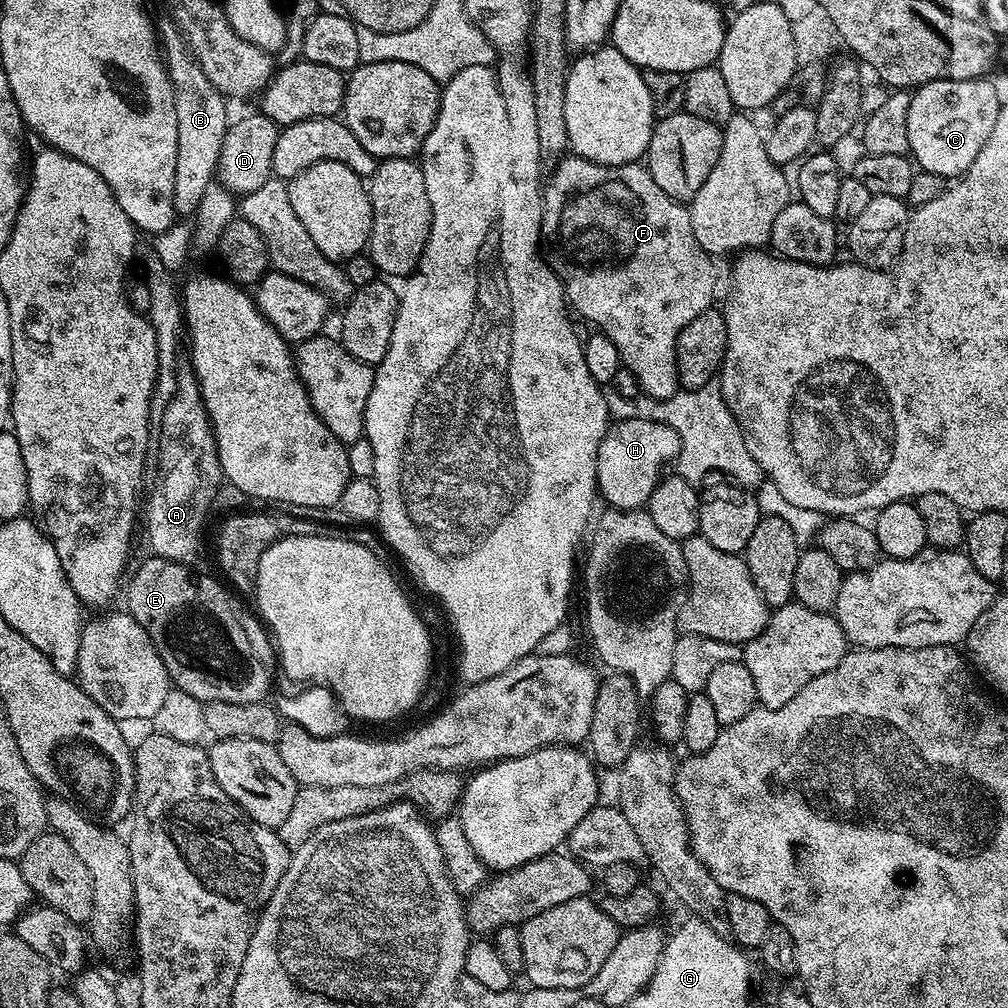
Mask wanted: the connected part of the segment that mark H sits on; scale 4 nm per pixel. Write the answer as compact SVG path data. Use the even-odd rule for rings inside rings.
M637 416L632 419L619 420L611 423L607 434L603 436L598 448L596 459L596 483L599 495L609 503L608 506L617 511L637 511L647 505L648 498L656 485L659 484L662 466L671 463L681 450L681 439L673 427L657 422L654 418L646 419Z

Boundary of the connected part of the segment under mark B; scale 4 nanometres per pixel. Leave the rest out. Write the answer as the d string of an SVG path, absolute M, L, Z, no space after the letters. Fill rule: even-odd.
M165 18L158 24L158 43L164 67L172 83L174 114L178 114L178 154L174 162L174 206L181 217L191 217L202 201L208 183L218 174L220 151L228 132L230 117L225 97L206 78L202 66L192 56L188 43L175 20Z

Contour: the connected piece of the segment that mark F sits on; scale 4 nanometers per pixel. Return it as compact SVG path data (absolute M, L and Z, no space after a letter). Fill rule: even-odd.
M568 154L553 168L556 169L552 172L552 181L549 184L547 181L543 185L542 192L548 198L564 196L564 205L560 208L560 233L556 236L556 252L560 255L560 261L555 261L554 267L566 289L566 299L569 305L575 311L577 308L586 319L593 320L597 324L595 327L607 335L610 342L614 342L614 346L620 351L621 365L632 371L634 378L638 378L640 391L645 397L648 395L652 402L670 398L674 393L681 391L678 370L676 369L676 339L678 334L690 322L694 322L694 318L698 318L698 314L702 314L702 310L713 307L712 295L716 292L716 268L712 265L714 260L694 236L689 205L670 198L670 194L666 194L666 190L662 190L662 186L658 186L658 182L654 182L654 178L649 174L647 167L640 162L606 166L605 164L592 164L580 156Z

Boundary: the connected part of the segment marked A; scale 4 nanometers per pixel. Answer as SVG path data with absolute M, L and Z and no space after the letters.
M190 368L179 369L176 373L177 390L170 400L162 421L161 436L156 441L158 447L158 470L150 492L146 498L146 530L148 532L149 551L168 561L191 563L197 554L202 538L204 522L209 510L213 509L216 492L223 481L221 464L218 462L217 446L214 442L212 425L208 420L204 399L197 384L196 376Z

